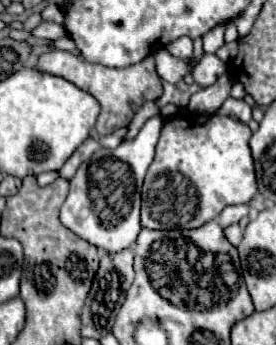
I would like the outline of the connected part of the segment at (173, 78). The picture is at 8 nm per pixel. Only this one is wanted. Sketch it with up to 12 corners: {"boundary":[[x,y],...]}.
{"boundary":[[155,52],[157,74],[171,84],[191,72],[189,60]]}

